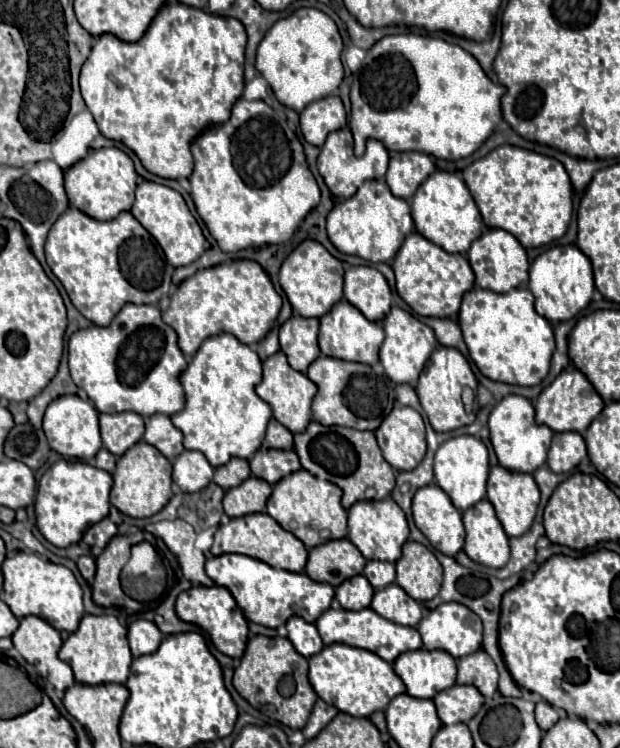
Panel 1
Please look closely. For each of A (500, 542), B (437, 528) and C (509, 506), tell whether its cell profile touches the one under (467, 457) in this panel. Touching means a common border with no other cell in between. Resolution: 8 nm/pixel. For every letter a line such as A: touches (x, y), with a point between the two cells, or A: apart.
A: touches (474, 504)
B: touches (448, 496)
C: touches (486, 481)

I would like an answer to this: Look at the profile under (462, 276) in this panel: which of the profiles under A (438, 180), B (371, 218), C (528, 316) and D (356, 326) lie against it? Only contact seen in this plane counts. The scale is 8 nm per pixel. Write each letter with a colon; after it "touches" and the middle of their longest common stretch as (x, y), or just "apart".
A: touches (438, 245)
B: touches (401, 245)
C: touches (461, 300)
D: apart

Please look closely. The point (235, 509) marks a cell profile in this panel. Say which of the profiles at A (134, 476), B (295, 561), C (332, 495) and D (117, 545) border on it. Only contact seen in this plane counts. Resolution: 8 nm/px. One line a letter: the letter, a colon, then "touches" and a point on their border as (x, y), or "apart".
A: apart
B: touches (248, 513)
C: touches (268, 498)
D: apart

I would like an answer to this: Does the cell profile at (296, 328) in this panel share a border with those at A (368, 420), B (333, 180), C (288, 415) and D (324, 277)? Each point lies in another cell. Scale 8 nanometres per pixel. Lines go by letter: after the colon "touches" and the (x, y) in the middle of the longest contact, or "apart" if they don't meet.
A: touches (311, 363)
B: apart
C: touches (290, 364)
D: touches (306, 316)

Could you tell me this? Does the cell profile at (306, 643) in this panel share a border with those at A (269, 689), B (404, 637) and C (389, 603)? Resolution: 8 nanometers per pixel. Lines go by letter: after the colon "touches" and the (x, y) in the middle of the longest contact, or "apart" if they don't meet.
A: touches (296, 649)
B: touches (319, 633)
C: apart

